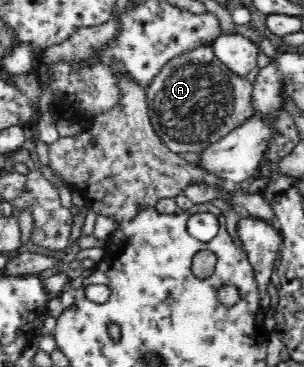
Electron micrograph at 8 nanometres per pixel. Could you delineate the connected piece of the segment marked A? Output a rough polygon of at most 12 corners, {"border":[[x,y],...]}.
{"border":[[211,46],[145,88],[154,130],[200,152],[252,116],[253,83]]}

